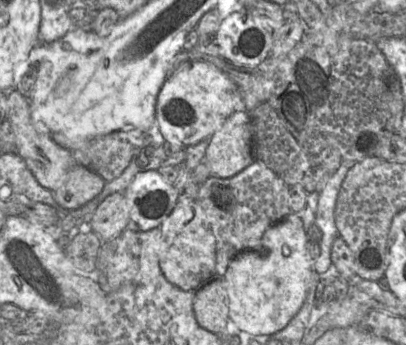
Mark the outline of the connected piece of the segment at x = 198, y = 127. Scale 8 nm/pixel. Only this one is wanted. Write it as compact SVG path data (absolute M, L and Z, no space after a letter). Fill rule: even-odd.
M207 61L180 63L164 81L156 100L157 131L172 145L188 147L209 139L234 112L244 110L235 83Z

